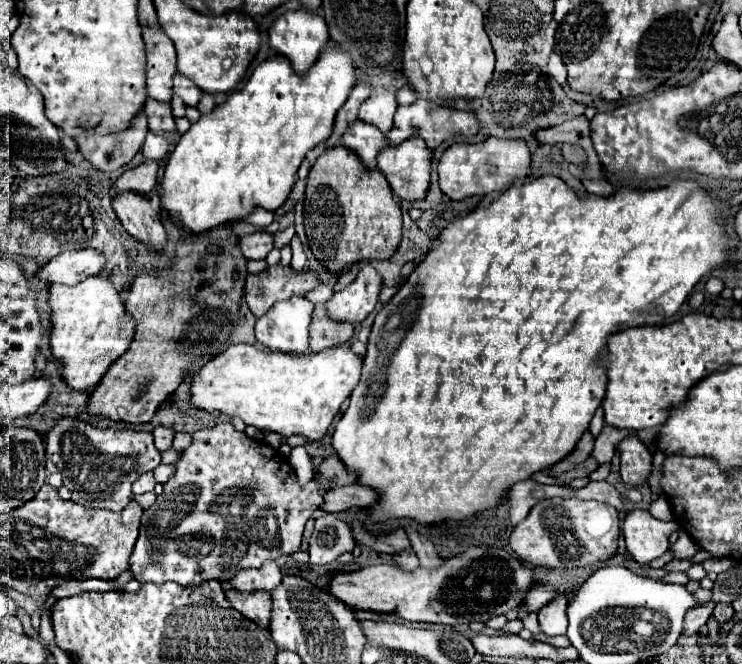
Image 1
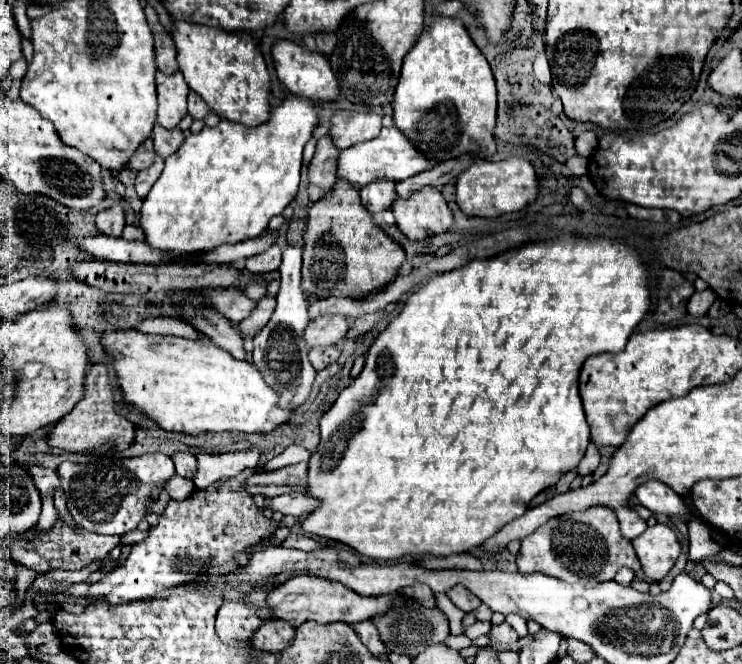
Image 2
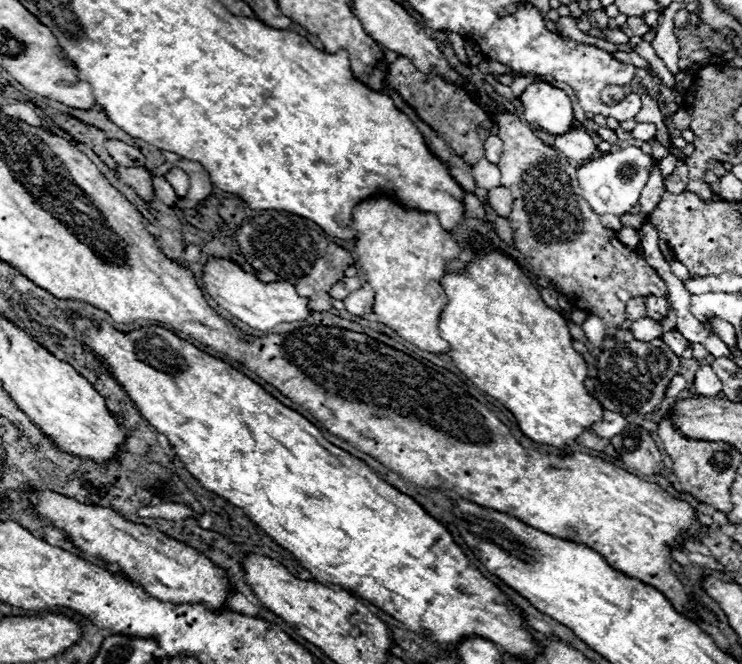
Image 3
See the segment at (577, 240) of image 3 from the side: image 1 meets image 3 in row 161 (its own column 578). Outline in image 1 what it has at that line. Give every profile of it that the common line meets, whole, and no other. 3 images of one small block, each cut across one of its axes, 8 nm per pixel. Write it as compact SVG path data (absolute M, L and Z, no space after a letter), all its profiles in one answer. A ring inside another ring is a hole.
M548 498L540 500L526 520L514 526L510 546L520 560L546 568L584 568L616 554L620 534L618 510L594 500Z

